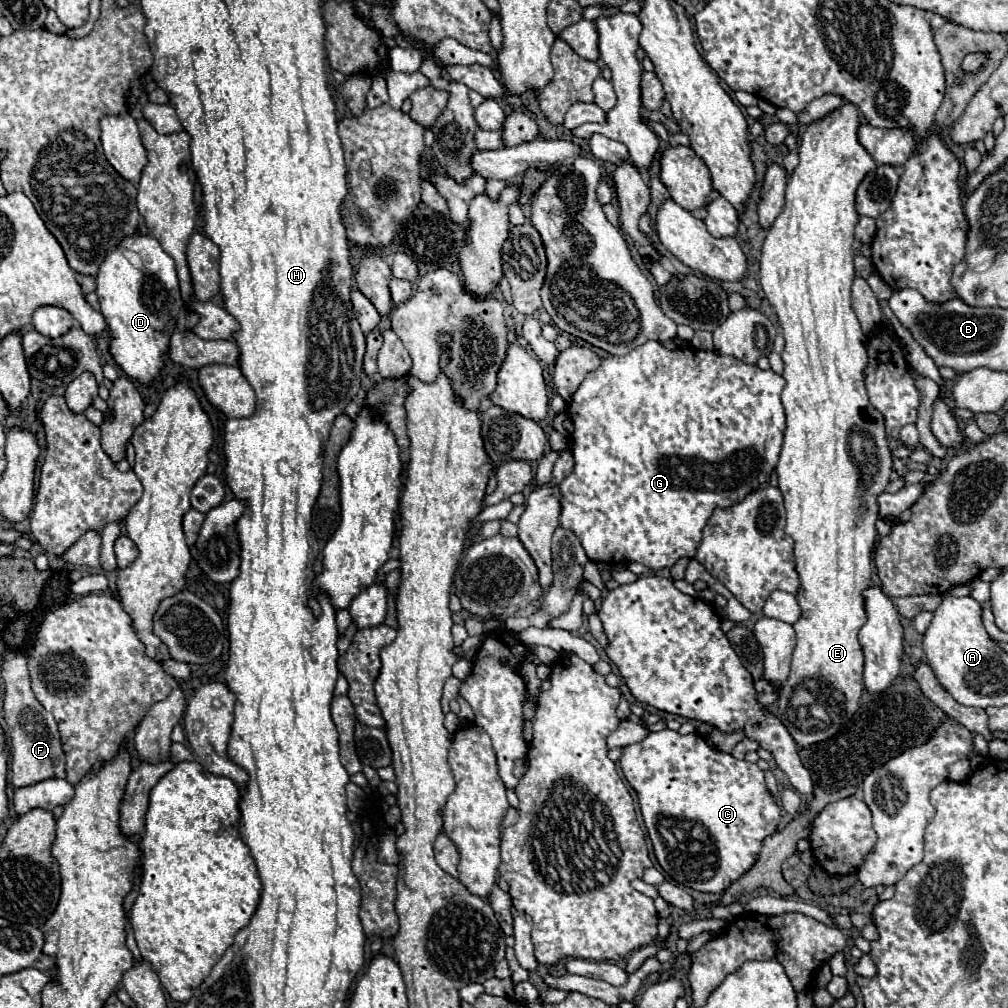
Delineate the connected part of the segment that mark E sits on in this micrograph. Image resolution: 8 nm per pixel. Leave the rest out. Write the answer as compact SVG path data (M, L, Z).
M843 104L825 118L809 124L799 146L799 166L787 184L785 206L767 230L761 254L761 288L779 316L787 342L781 352L785 362L783 378L787 380L781 394L787 430L777 476L787 510L785 532L795 542L801 618L793 624L797 646L793 650L791 672L779 694L779 720L799 748L837 734L841 724L859 708L863 694L863 652L857 634L867 620L861 592L871 584L871 548L877 538L875 520L879 518L877 496L885 490L893 470L885 418L873 408L865 388L867 338L851 306L851 284L855 280L855 254L851 244L859 220L855 212L855 190L863 176L877 168L875 160L857 140L857 126L859 112L853 104Z

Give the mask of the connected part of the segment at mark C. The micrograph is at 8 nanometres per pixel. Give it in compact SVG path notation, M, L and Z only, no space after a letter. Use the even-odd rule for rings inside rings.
M673 730L653 732L645 740L625 746L619 764L627 782L637 792L659 866L681 886L721 894L755 864L763 838L777 830L781 810L771 794L767 794L763 770L757 764L711 748L707 740L695 732L687 736Z

